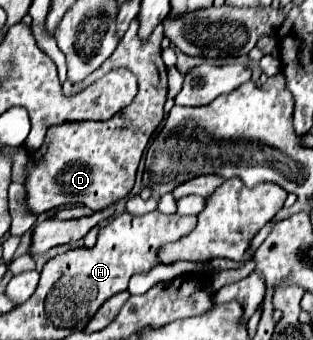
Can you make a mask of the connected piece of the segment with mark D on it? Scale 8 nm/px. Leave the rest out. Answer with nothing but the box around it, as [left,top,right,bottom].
[26,19,168,213]

